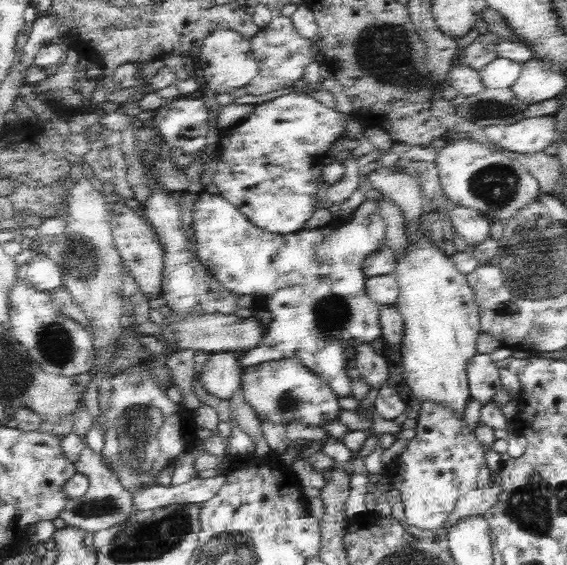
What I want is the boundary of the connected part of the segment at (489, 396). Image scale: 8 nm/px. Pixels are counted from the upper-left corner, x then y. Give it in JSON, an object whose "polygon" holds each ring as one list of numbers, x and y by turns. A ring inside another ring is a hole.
{"polygon":[[475,354,467,366,468,384,472,397,481,407,493,402,493,395,501,387,499,368,489,354]]}

